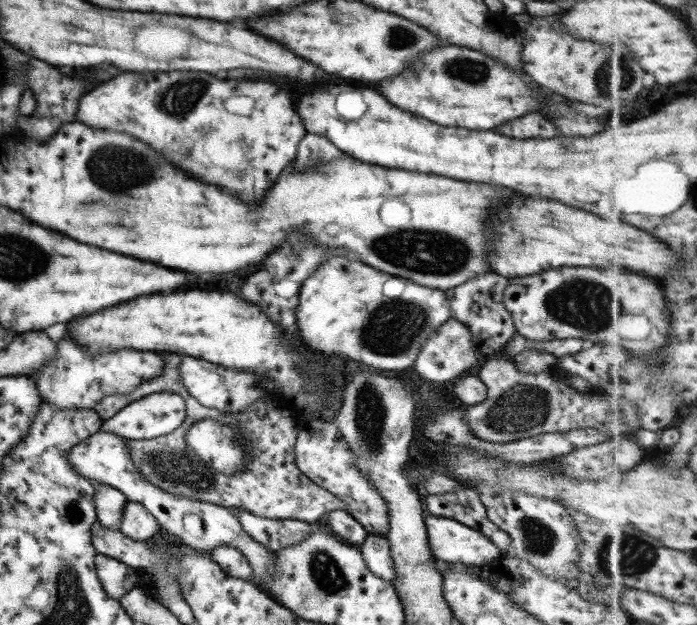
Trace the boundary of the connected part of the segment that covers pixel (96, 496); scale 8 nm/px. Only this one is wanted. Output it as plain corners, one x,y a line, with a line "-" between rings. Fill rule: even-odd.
97,483
92,496
96,519
101,526
118,530
126,503
125,495
109,485

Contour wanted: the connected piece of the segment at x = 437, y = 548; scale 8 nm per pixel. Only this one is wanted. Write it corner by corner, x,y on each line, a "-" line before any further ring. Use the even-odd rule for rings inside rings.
426,514
424,525
428,548
435,559
450,564
484,566
500,555
483,534
463,523

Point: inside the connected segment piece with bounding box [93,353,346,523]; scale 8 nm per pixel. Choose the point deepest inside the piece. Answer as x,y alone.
270,485

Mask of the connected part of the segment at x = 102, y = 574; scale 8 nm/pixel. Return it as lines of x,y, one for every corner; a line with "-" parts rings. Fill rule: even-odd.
105,555
94,556
94,569
104,593
115,600
129,592
137,578
136,569

